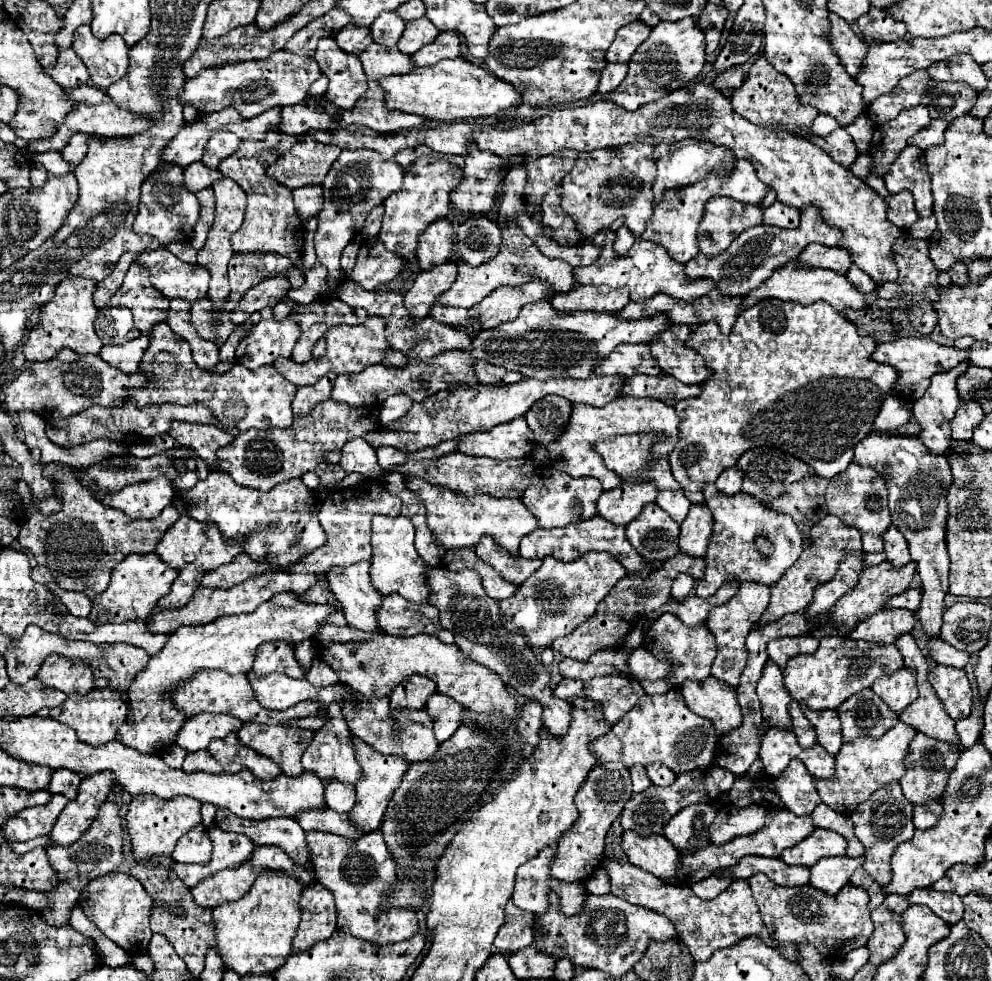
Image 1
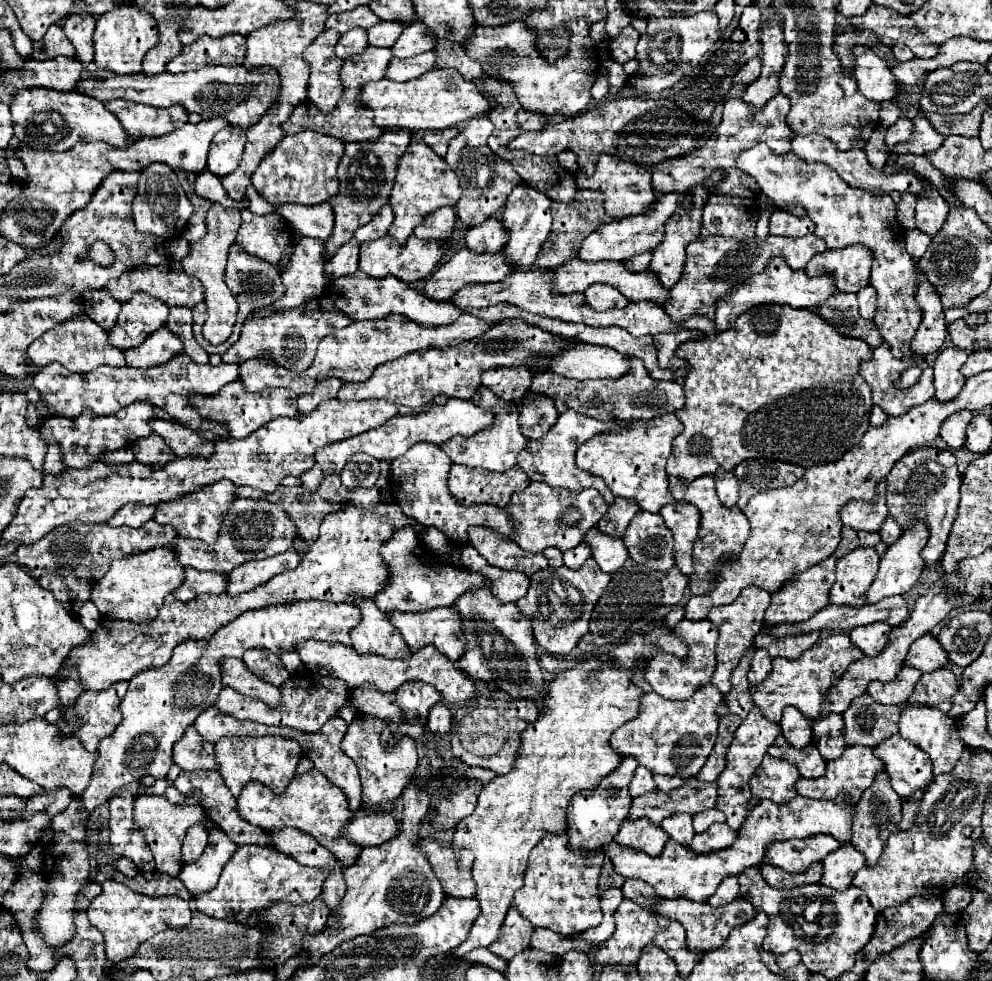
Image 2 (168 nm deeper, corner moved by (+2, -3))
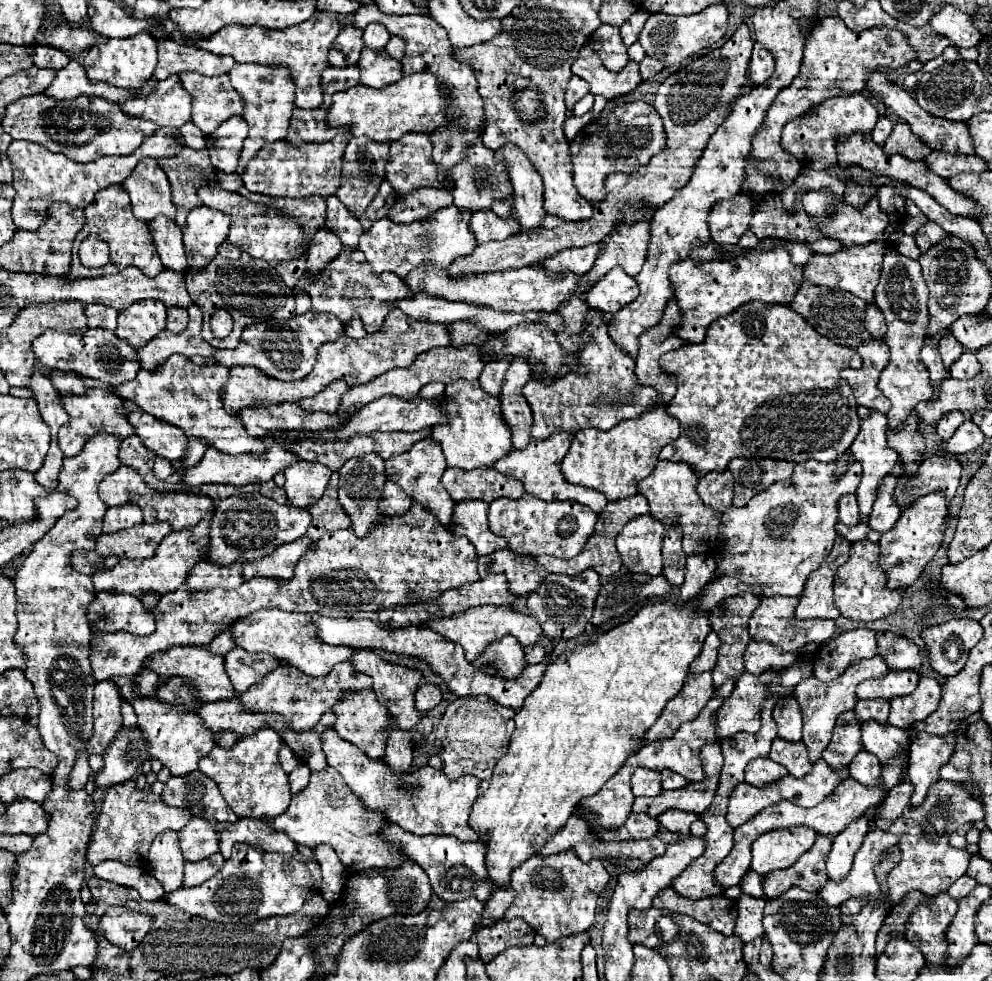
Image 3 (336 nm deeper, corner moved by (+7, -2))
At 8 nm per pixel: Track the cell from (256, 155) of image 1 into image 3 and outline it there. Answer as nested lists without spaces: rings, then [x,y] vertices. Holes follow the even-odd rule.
[[[236,63],[228,73],[228,77],[234,91],[238,91],[238,95],[244,101],[242,117],[250,127],[250,133],[240,157],[240,167],[238,167],[238,175],[240,175],[240,171],[244,171],[244,163],[248,163],[248,159],[252,159],[252,155],[256,155],[256,151],[264,143],[284,139],[292,111],[294,111],[294,87],[292,87],[292,79],[288,79],[288,71],[284,71],[282,67],[264,67],[256,63],[246,63],[246,65]]]

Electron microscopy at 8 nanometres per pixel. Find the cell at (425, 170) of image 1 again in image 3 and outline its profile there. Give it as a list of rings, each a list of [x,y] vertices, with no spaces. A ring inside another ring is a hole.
[[[404,135],[400,143],[390,143],[386,163],[386,179],[396,193],[414,191],[418,187],[440,187],[436,179],[436,163],[432,163],[432,143],[428,135]]]

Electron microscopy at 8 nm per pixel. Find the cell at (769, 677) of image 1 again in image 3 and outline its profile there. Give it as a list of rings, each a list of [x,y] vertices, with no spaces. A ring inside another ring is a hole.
[[[750,641],[744,655],[744,667],[752,675],[762,675],[770,669],[780,671],[790,665],[790,655],[768,641]]]

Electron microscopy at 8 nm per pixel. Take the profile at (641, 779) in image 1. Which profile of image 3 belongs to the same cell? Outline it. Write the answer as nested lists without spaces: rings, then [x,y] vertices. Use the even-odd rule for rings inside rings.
[[[636,769],[632,773],[632,793],[636,797],[640,797],[640,795],[648,795],[648,797],[660,795],[662,793],[660,773],[650,771],[650,769]]]

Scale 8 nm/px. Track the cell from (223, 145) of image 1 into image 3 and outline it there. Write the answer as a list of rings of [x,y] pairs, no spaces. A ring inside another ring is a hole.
[[[240,117],[228,119],[216,129],[212,135],[206,137],[206,147],[212,159],[212,165],[224,173],[236,173],[242,143],[248,135],[248,125]]]

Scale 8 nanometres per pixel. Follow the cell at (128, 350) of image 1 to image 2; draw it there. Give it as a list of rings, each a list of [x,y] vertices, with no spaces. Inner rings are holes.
[[[161,326],[141,346],[123,350],[123,356],[125,356],[127,366],[151,368],[151,366],[169,362],[173,354],[179,354],[181,350],[183,350],[181,340],[173,332],[169,332],[167,326]]]

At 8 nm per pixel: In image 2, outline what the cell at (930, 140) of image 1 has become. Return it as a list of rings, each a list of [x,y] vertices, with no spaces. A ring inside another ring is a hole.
[[[917,116],[913,120],[915,124],[915,130],[913,130],[913,136],[907,140],[907,142],[899,142],[895,146],[895,154],[915,154],[915,156],[921,156],[921,154],[929,154],[929,152],[935,152],[945,136],[941,136],[933,126],[931,122],[925,118],[925,116]]]

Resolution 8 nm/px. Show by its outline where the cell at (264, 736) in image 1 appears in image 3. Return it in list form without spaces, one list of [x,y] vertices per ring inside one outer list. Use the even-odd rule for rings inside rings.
[[[260,729],[254,735],[242,737],[232,749],[214,745],[212,751],[200,759],[198,769],[218,785],[224,801],[238,817],[278,817],[288,809],[290,803],[288,775],[278,763],[280,745],[282,739],[276,731]]]

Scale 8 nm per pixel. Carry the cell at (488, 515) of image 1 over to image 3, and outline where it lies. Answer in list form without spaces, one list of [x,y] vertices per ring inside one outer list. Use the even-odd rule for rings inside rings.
[[[430,437],[418,441],[408,453],[386,459],[388,481],[400,485],[412,497],[412,501],[422,503],[424,507],[428,507],[428,511],[432,511],[440,519],[440,523],[444,523],[444,527],[450,527],[452,509],[454,509],[456,503],[448,495],[448,491],[442,487],[442,483],[440,483],[440,477],[446,471],[446,467],[448,465],[446,465],[446,459],[442,455],[442,447],[434,439],[430,439]]]

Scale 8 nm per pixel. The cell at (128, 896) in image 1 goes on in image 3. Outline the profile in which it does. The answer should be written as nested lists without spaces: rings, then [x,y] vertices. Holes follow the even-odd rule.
[[[108,907],[106,915],[100,919],[100,931],[112,945],[124,951],[132,951],[134,947],[138,947],[150,925],[152,917],[134,915],[134,911],[128,911],[124,907]]]

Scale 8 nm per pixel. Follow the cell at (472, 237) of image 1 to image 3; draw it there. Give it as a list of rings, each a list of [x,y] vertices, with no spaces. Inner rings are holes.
[[[480,209],[476,211],[476,215],[472,215],[470,229],[476,235],[478,243],[486,243],[486,241],[502,241],[520,233],[520,223],[514,217],[500,219],[490,209]]]

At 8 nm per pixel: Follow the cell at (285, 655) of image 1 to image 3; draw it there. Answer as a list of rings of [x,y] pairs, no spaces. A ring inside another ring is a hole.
[[[240,647],[224,655],[224,667],[236,693],[244,693],[248,687],[264,679],[278,665],[280,661],[274,655],[246,653]]]

